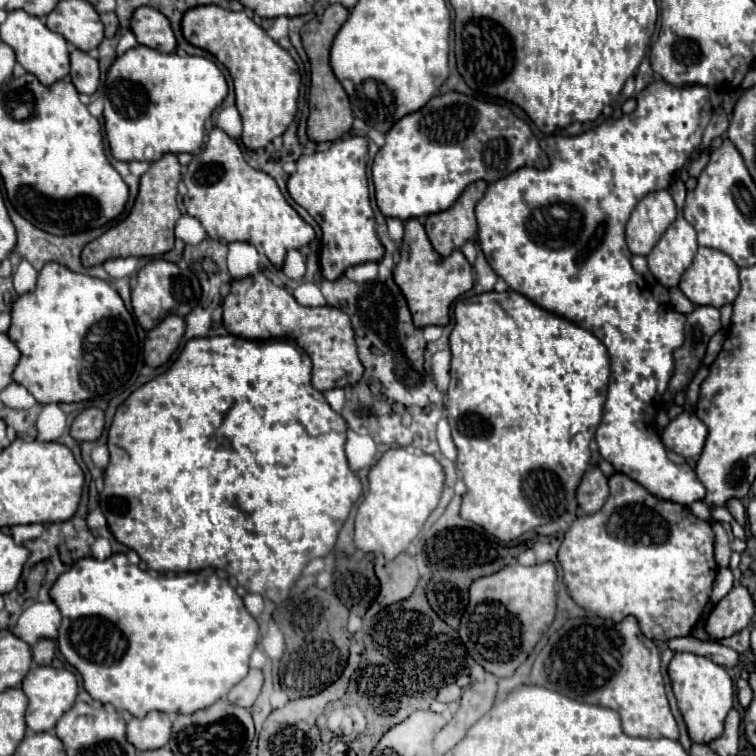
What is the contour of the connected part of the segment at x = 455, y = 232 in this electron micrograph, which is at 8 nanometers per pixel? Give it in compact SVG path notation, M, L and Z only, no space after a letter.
M484 180L470 184L454 202L454 206L426 218L424 228L438 254L448 256L452 250L462 248L462 244L476 234L474 206L484 196L486 186L488 184Z

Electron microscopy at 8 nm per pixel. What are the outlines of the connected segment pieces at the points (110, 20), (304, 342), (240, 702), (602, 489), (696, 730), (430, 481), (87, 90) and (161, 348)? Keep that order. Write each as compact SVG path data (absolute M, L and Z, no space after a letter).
M114 12L100 14L100 18L102 18L104 30L106 30L106 38L112 38L116 34L116 30L118 30L118 18L116 18L116 14Z
M264 272L246 276L242 280L232 280L230 294L222 300L222 310L224 310L222 324L234 336L246 340L276 338L276 336L292 340L294 336L294 342L304 352L310 350L312 386L320 392L356 384L364 372L356 354L356 342L348 314L332 306L318 306L318 308L300 306L286 288L272 284L272 280Z
M250 670L248 676L244 680L240 680L230 692L228 692L228 700L236 706L242 706L242 708L250 708L254 704L254 700L258 698L260 694L260 688L262 688L262 682L264 682L264 676L260 670Z
M592 468L584 474L578 490L576 490L576 500L582 508L584 514L594 514L604 506L608 498L608 480L600 472L600 468Z
M676 652L668 664L666 674L692 742L708 744L718 738L724 730L724 718L732 708L734 698L734 686L728 672L704 656L696 656L692 652Z
M390 448L370 468L368 486L370 486L370 490L364 496L362 504L358 506L356 520L354 520L354 544L362 552L380 552L386 560L392 560L400 552L404 552L404 548L418 536L426 518L436 508L440 494L442 494L442 486L444 486L444 470L438 464L438 460L432 458L430 454L410 452L406 448Z
M70 48L70 78L80 94L94 94L100 82L98 60L78 48Z
M170 314L148 332L144 340L144 362L152 368L158 368L170 360L174 350L178 348L184 334L184 318Z

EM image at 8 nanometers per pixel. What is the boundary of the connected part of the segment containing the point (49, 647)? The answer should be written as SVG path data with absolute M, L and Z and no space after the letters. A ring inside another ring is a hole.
M40 640L34 648L32 648L32 660L40 666L48 666L50 660L54 656L54 642L52 640Z

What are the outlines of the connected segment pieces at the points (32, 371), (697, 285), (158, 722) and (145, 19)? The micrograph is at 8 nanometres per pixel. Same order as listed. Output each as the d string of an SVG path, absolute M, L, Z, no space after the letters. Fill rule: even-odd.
M50 262L40 270L34 292L18 296L18 300L12 304L8 338L16 342L16 348L22 354L16 370L12 372L12 380L24 386L40 404L82 402L108 392L118 392L132 384L144 366L138 326L118 292L100 278L76 274L56 262Z
M698 248L692 266L682 274L682 280L678 288L686 294L686 298L696 304L696 306L714 306L720 308L724 304L732 304L734 298L740 292L740 282L738 282L738 266L734 260L714 248Z
M150 712L144 718L132 718L128 722L128 742L136 750L154 750L168 744L170 718L164 712Z
M140 6L134 10L130 18L130 30L136 34L138 44L142 46L160 52L172 52L176 48L176 38L168 18L150 6Z

